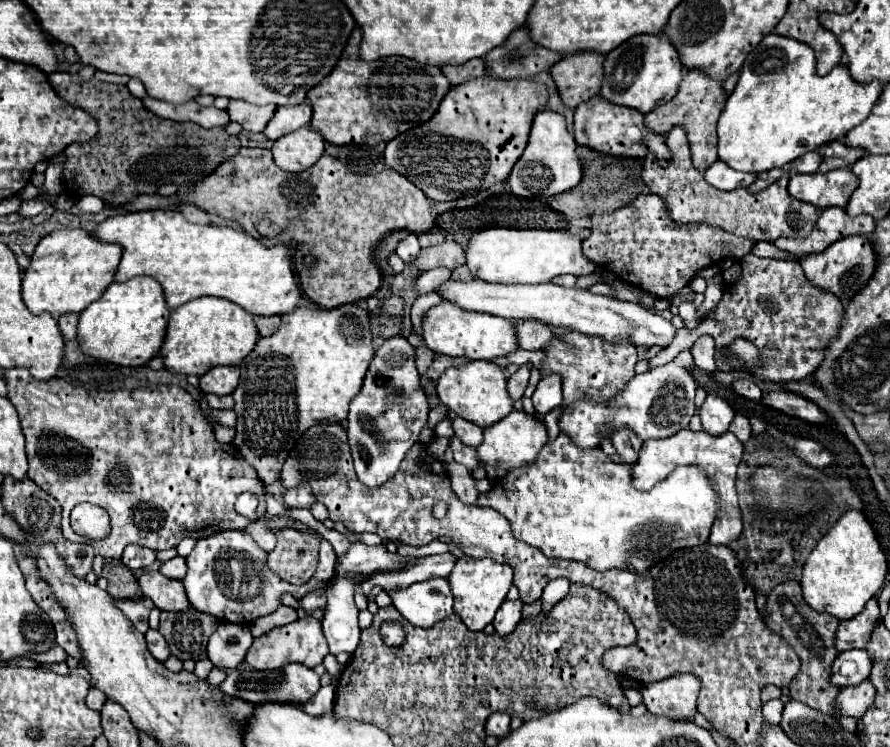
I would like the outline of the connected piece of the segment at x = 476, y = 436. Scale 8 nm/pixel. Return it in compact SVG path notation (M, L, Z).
M458 416L452 420L452 426L454 426L456 436L458 436L464 444L474 446L474 448L480 446L480 442L482 442L482 438L484 438L484 430L482 430L480 426L474 426L474 424L458 418Z

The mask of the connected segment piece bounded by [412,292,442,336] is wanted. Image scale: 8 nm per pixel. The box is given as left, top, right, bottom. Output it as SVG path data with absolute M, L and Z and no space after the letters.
M428 292L428 294L418 296L418 300L414 302L414 306L412 306L412 324L414 324L414 332L418 336L420 336L420 318L418 316L422 316L430 306L438 304L438 300L442 300L442 298L438 298L434 292Z

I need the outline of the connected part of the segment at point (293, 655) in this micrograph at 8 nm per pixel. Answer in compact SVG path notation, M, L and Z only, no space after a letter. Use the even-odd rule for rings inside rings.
M302 618L302 620L296 620L288 626L274 628L272 632L264 634L262 638L256 638L252 648L246 654L244 662L256 670L276 670L276 668L282 668L290 662L298 662L308 668L314 668L314 666L322 664L326 654L328 654L328 644L322 634L322 624L314 618Z

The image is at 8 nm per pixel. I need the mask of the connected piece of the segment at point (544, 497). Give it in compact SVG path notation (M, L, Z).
M560 432L556 440L548 442L538 460L526 468L510 470L490 492L478 496L476 506L494 508L512 526L514 538L542 550L550 558L564 558L592 566L594 570L638 570L640 574L650 570L658 560L666 558L668 552L680 548L692 548L708 540L710 528L716 518L718 494L706 476L694 466L678 468L666 482L660 482L650 492L640 492L630 484L630 470L616 464L602 448L580 448L568 434Z

